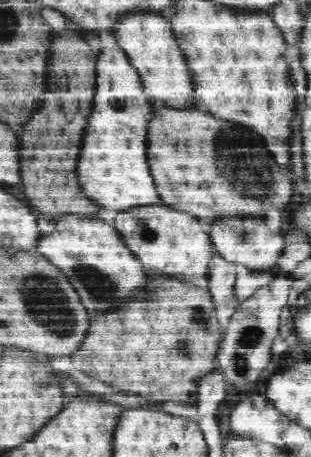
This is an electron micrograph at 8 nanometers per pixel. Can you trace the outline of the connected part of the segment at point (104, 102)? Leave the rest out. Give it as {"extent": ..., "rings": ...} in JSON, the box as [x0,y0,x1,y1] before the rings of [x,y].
{"extent":[78,31,161,226],"rings":[[[104,31],[98,34],[106,46],[98,58],[96,110],[92,111],[87,124],[78,168],[84,190],[88,190],[88,194],[100,202],[102,212],[98,218],[114,226],[118,212],[131,209],[132,206],[158,204],[161,201],[150,174],[146,152],[154,106],[148,94],[144,93],[139,70],[130,64],[128,54],[118,46],[118,42],[114,42],[116,39],[108,38],[113,33]]]}

